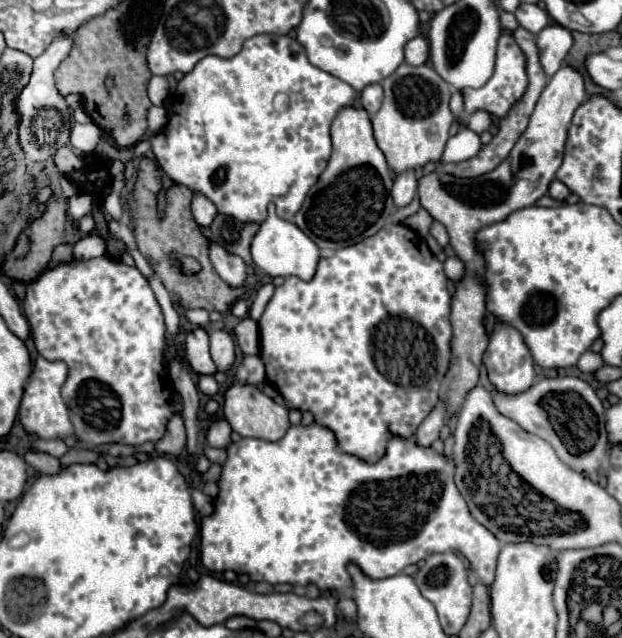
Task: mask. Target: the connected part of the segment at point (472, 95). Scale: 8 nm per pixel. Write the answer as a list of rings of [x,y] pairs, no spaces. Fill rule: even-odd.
[[[503,32],[499,38],[499,50],[497,50],[497,62],[495,62],[495,72],[489,78],[489,82],[477,90],[463,90],[463,98],[465,98],[465,116],[471,116],[475,110],[487,110],[497,118],[503,118],[509,108],[523,96],[525,88],[527,88],[527,60],[525,54],[521,52],[521,48],[515,44],[513,34],[511,32]]]

